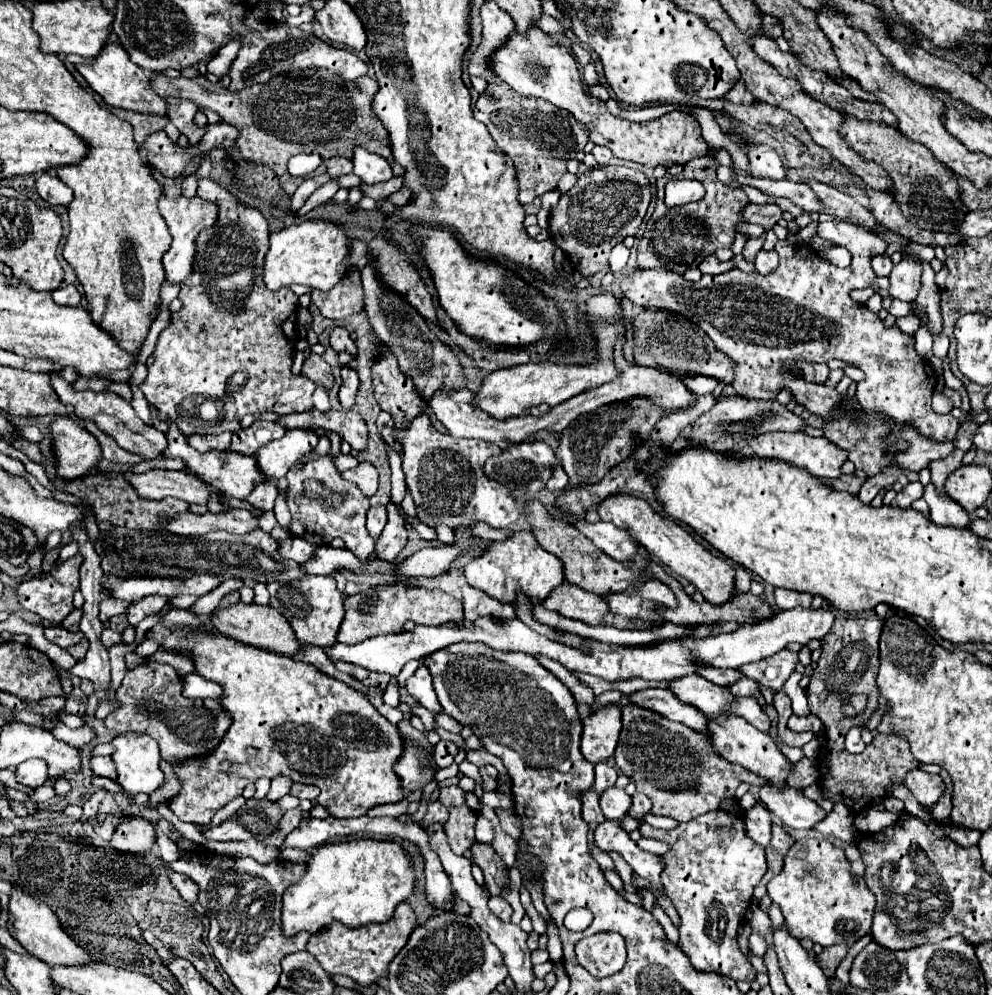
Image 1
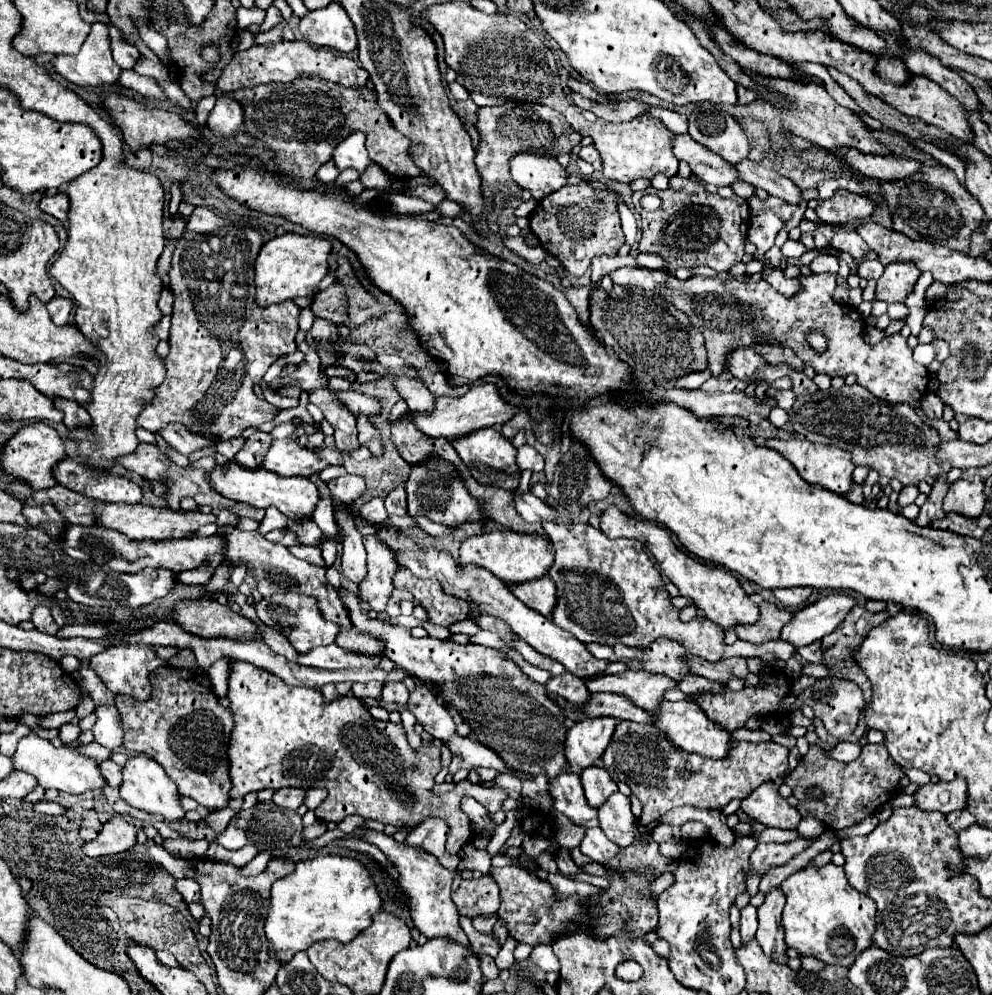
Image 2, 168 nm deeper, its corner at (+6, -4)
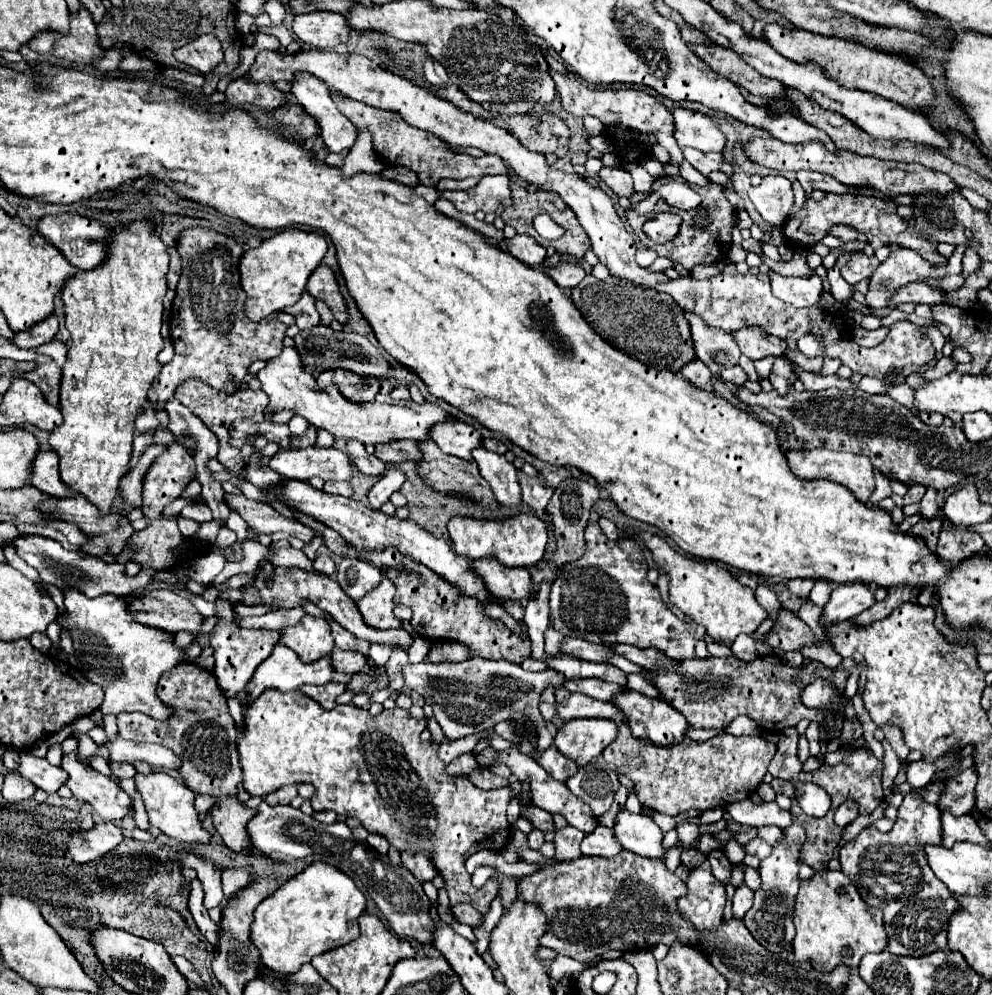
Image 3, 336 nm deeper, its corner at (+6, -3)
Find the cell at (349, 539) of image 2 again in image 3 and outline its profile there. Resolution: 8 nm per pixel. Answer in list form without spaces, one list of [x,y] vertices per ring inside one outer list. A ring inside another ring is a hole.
[[[344,557],[338,565],[336,581],[348,597],[358,601],[380,583],[380,569],[364,559]]]

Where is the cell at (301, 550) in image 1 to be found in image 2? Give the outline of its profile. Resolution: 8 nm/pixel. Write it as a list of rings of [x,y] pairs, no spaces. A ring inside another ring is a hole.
[[[292,546],[290,552],[296,556],[296,558],[302,558],[310,564],[318,564],[318,566],[324,566],[324,560],[322,560],[322,552],[318,546]]]

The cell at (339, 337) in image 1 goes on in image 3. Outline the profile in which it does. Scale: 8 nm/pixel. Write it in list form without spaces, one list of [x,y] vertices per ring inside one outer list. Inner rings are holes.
[[[304,293],[296,305],[292,305],[292,307],[288,307],[284,311],[292,313],[292,315],[296,315],[296,311],[298,311],[296,325],[300,329],[310,329],[310,327],[320,325],[320,315],[318,315],[318,311],[314,307],[314,297],[310,293]]]

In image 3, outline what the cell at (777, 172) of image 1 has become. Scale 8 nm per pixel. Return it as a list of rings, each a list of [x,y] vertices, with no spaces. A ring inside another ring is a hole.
[[[674,109],[672,115],[676,123],[674,137],[680,147],[692,147],[702,153],[724,151],[726,135],[716,127],[716,119],[712,115],[692,109]]]

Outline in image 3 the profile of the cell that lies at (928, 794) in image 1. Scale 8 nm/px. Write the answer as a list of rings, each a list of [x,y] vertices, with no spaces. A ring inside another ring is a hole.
[[[970,767],[970,769],[964,769],[962,773],[958,773],[956,777],[948,779],[944,783],[944,791],[940,793],[940,799],[938,799],[938,807],[942,811],[950,811],[954,817],[960,817],[960,815],[966,815],[974,809],[974,787],[976,787],[976,771]]]

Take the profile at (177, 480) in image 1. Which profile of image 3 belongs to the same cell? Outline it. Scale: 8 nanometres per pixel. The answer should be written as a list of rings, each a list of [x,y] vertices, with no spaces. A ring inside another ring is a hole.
[[[40,451],[36,461],[32,463],[32,487],[40,489],[42,493],[54,495],[54,497],[76,497],[74,489],[68,489],[68,485],[64,485],[60,481],[60,471],[58,471],[58,461],[60,457],[56,457],[56,453],[52,451]]]

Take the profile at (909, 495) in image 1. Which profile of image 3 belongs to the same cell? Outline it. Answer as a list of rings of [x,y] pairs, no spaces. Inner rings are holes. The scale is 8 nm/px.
[[[910,485],[908,493],[904,495],[904,505],[912,505],[912,503],[920,503],[922,495],[924,495],[926,487],[924,485]]]

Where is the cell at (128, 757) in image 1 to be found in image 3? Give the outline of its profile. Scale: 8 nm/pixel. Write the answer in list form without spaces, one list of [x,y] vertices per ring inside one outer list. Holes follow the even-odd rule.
[[[152,771],[146,775],[136,773],[134,781],[136,781],[138,793],[144,799],[150,823],[154,827],[158,827],[164,835],[168,835],[180,843],[196,843],[196,841],[208,843],[210,841],[210,835],[208,835],[208,831],[202,829],[198,813],[194,809],[194,793],[178,777],[172,777],[164,771]]]

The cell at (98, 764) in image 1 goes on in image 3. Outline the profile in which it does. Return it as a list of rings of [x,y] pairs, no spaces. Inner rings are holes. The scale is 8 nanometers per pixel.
[[[116,761],[110,763],[110,771],[112,771],[112,775],[118,777],[118,779],[134,777],[134,775],[136,775],[136,769],[134,769],[132,765],[128,765],[128,763],[116,763]]]

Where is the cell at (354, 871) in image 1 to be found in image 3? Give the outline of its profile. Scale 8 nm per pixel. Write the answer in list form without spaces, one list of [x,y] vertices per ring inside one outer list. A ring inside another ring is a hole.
[[[310,863],[302,873],[290,877],[258,907],[252,923],[252,941],[260,949],[264,967],[282,975],[296,973],[312,957],[346,945],[360,935],[358,917],[366,909],[366,897],[352,877],[328,863]]]

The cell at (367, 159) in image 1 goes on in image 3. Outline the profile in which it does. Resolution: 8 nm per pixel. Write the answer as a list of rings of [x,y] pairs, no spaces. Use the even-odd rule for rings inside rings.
[[[298,73],[290,89],[296,95],[296,101],[318,121],[326,147],[332,153],[350,151],[358,139],[358,129],[338,111],[328,87],[308,73]]]

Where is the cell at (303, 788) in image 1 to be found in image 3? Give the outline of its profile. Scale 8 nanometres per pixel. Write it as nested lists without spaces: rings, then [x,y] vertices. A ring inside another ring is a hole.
[[[286,785],[286,787],[280,787],[278,791],[270,793],[264,801],[266,801],[268,805],[290,805],[290,801],[292,801],[296,795],[298,795],[296,785]]]

